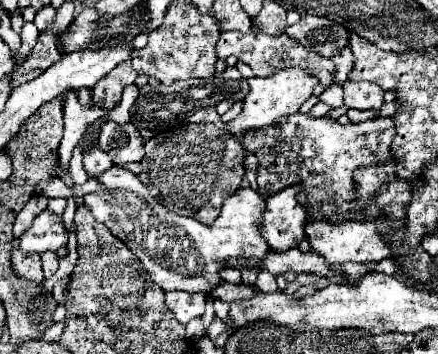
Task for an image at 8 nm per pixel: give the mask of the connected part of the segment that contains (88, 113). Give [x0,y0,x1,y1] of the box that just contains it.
[59,92,105,188]

